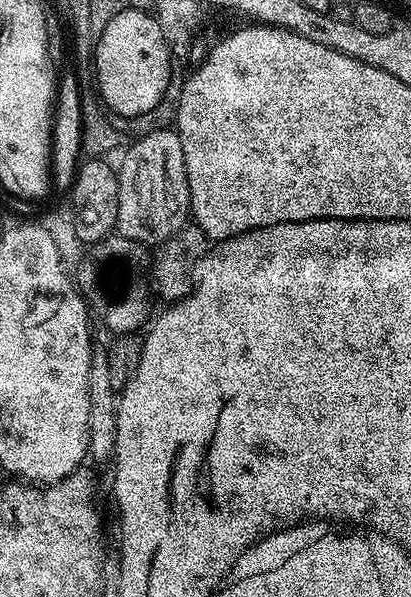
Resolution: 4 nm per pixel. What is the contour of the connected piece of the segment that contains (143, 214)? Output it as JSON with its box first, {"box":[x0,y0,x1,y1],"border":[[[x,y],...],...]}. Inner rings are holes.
{"box":[116,128,190,247],"border":[[[173,128],[153,131],[152,149],[148,149],[146,138],[140,138],[127,151],[122,159],[122,167],[120,165],[116,172],[118,175],[117,236],[132,239],[143,247],[157,247],[187,224],[190,217],[190,192],[188,191],[188,175],[184,167],[184,147]]]}

